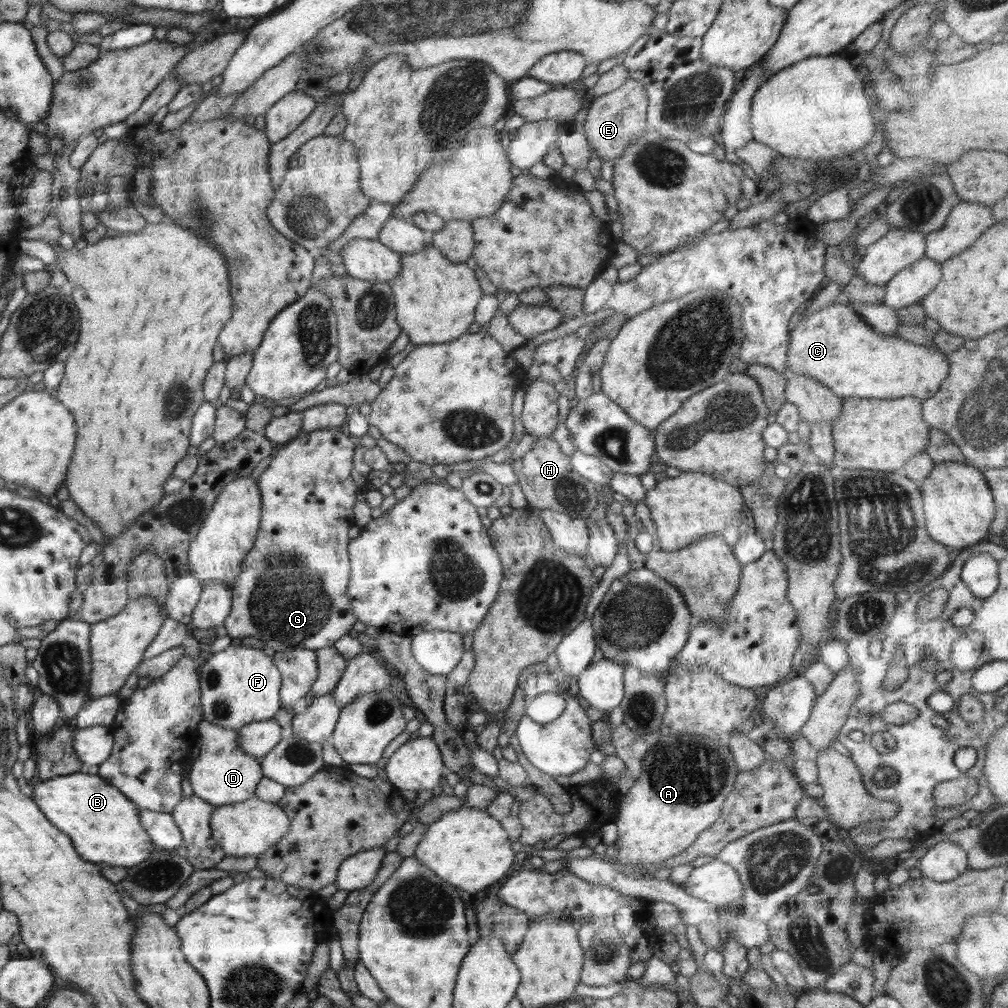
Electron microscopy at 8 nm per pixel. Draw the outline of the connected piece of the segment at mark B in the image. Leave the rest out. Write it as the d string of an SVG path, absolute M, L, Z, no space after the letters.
M77 772L41 780L34 784L32 796L45 816L50 816L62 832L74 836L78 852L90 862L130 868L145 862L152 854L151 837L141 824L140 810L121 789L101 776Z

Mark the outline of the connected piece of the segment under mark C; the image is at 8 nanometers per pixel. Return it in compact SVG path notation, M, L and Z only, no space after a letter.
M842 299L836 300L820 311L816 311L798 322L790 333L786 368L788 373L802 373L809 376L842 399L870 398L896 399L917 397L922 402L930 399L940 389L949 373L949 364L944 352L934 346L918 346L897 336L886 336L868 325L858 312Z

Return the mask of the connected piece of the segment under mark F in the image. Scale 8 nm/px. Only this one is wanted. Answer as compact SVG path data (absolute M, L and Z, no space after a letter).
M233 643L226 649L212 654L199 671L199 685L203 718L210 724L222 728L238 730L253 721L272 719L281 708L279 699L280 671L274 664L273 658L266 655L262 648L256 648L256 646L240 646L240 644Z

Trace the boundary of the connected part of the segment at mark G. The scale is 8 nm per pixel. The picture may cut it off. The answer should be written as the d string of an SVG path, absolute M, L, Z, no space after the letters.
M336 428L301 433L289 443L276 447L272 454L270 465L258 478L257 485L262 495L262 510L257 539L254 541L254 546L244 557L242 572L239 573L230 586L232 596L231 611L228 613L223 625L227 630L227 634L236 640L236 642L240 642L240 640L246 638L246 636L252 636L252 638L256 638L256 640L262 640L264 646L274 648L274 652L284 652L290 649L308 649L317 651L324 647L334 646L338 639L348 635L350 630L352 630L357 618L352 612L352 605L347 596L347 586L349 585L351 567L347 546L351 541L348 538L348 530L355 524L353 522L353 512L357 499L357 490L359 490L356 480L351 477L353 457L356 449L355 446L356 441L354 437L348 436Z

